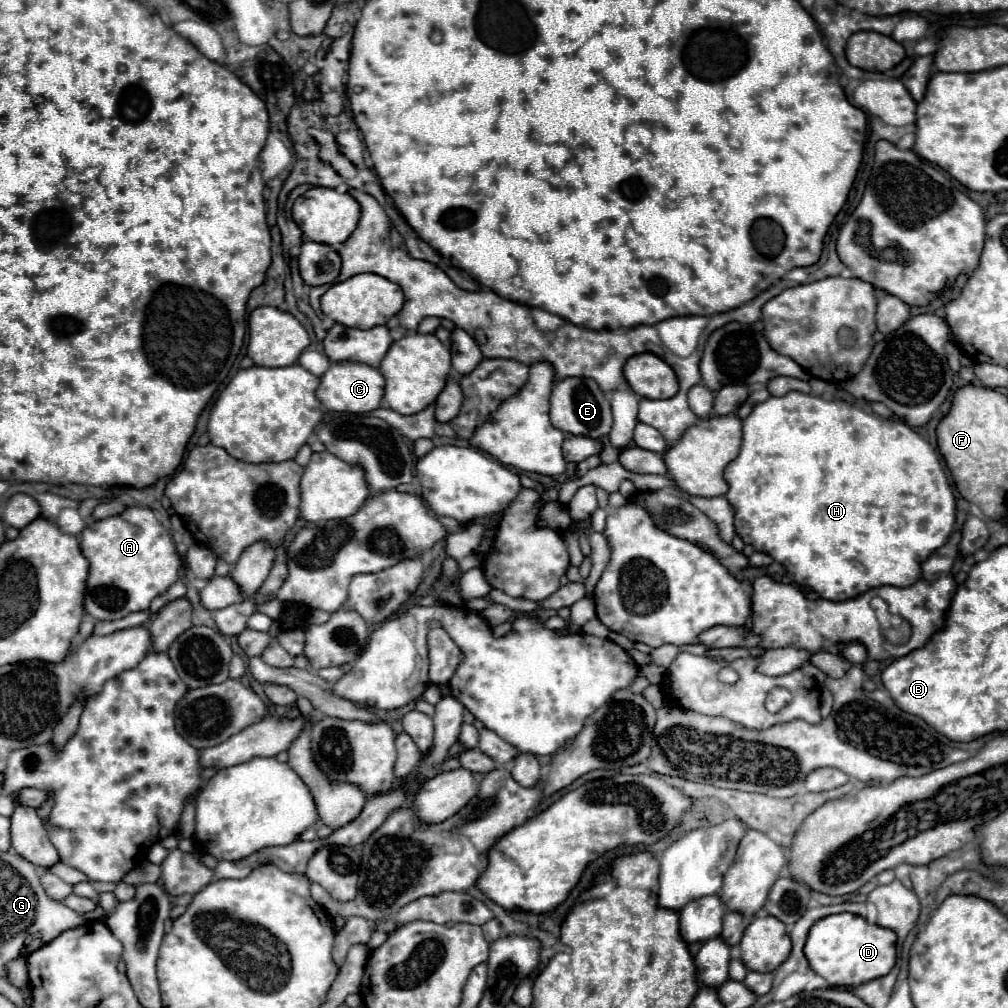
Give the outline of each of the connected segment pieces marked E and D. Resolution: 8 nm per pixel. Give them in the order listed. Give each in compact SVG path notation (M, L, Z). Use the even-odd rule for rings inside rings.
M567 377L563 381L557 381L551 393L551 423L571 435L579 437L591 437L599 439L611 431L611 403L609 397L599 389L599 385L593 379L579 379L579 377Z
M839 913L819 919L807 937L805 957L811 969L831 985L859 985L887 975L897 959L895 933L879 925L867 923L867 919L853 913Z

